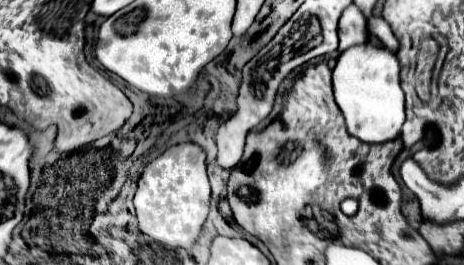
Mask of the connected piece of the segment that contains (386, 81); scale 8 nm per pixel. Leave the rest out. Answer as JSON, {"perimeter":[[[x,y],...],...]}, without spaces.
{"perimeter":[[[364,42],[364,44],[346,48],[344,52],[340,52],[336,66],[332,70],[332,86],[334,86],[336,104],[346,118],[346,128],[354,138],[366,144],[384,144],[384,142],[402,138],[402,126],[406,122],[406,102],[404,102],[404,90],[400,82],[400,70],[402,66],[400,66],[398,54],[386,48],[384,44]]]}

